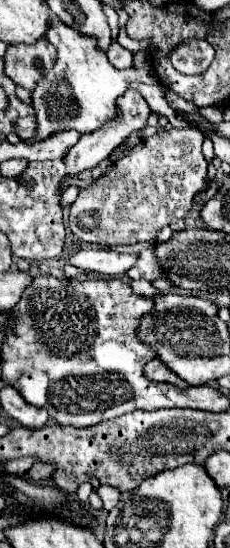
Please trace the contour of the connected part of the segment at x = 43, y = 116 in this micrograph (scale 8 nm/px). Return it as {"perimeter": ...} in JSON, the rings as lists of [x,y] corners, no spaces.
{"perimeter":[[[55,16],[53,22],[49,24],[47,40],[57,48],[57,62],[53,70],[49,70],[35,86],[33,108],[37,114],[39,128],[35,138],[29,142],[43,140],[55,132],[65,132],[65,130],[77,130],[81,134],[95,132],[103,124],[119,116],[117,100],[125,94],[131,82],[140,81],[145,84],[158,82],[157,76],[153,74],[151,56],[147,50],[133,52],[133,68],[117,70],[115,66],[109,64],[105,54],[97,52],[93,38],[69,30],[69,26],[59,22]]]}

